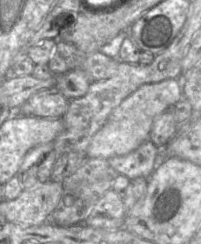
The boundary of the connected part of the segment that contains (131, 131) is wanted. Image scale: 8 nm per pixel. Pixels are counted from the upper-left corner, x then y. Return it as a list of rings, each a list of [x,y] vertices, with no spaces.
[[[177,79],[142,85],[112,111],[103,127],[93,136],[85,152],[86,157],[110,159],[134,151],[149,138],[154,120],[180,100],[182,95]]]

